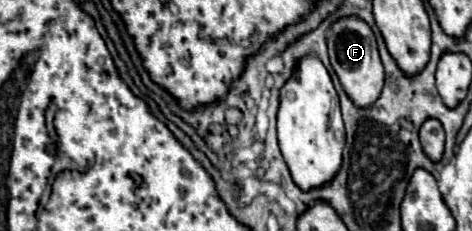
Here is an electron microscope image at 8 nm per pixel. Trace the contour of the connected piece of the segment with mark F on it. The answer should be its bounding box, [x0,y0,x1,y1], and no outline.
[326,16,384,108]

